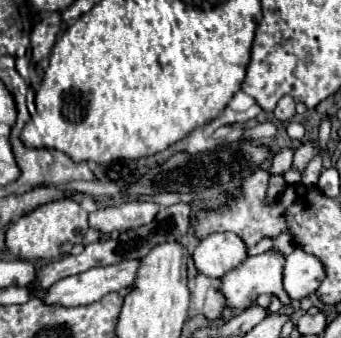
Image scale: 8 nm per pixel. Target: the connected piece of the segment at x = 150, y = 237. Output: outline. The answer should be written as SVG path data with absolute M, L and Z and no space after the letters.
M181 202L181 204L173 204L169 208L161 208L157 218L147 224L147 226L141 226L141 228L133 228L133 230L123 230L121 236L117 240L99 240L99 242L93 242L93 244L87 244L85 250L79 254L79 256L63 256L59 262L51 262L43 268L37 270L37 280L35 284L41 286L41 288L49 288L53 286L55 282L59 282L61 278L67 278L67 276L73 276L73 274L81 274L81 272L87 272L89 268L95 268L95 266L107 266L107 264L119 264L121 260L133 260L133 258L145 258L157 244L163 244L163 242L171 242L171 240L177 240L181 236L185 236L191 228L191 218L193 218L193 202Z

